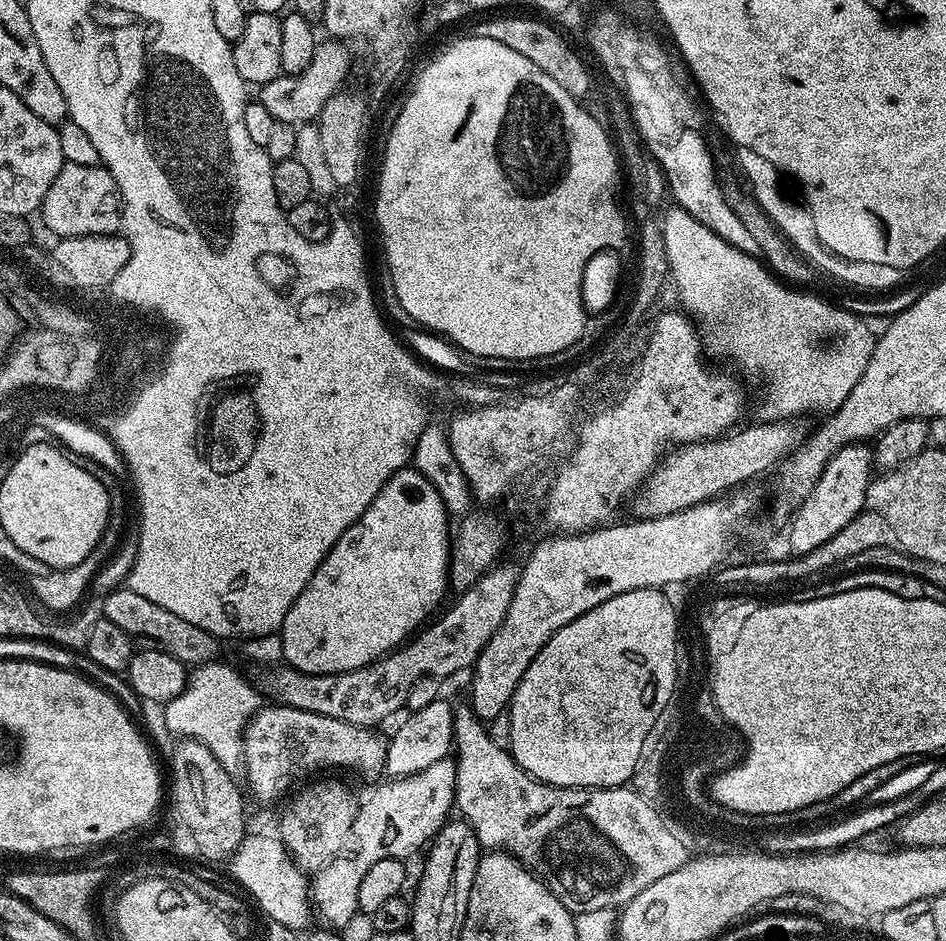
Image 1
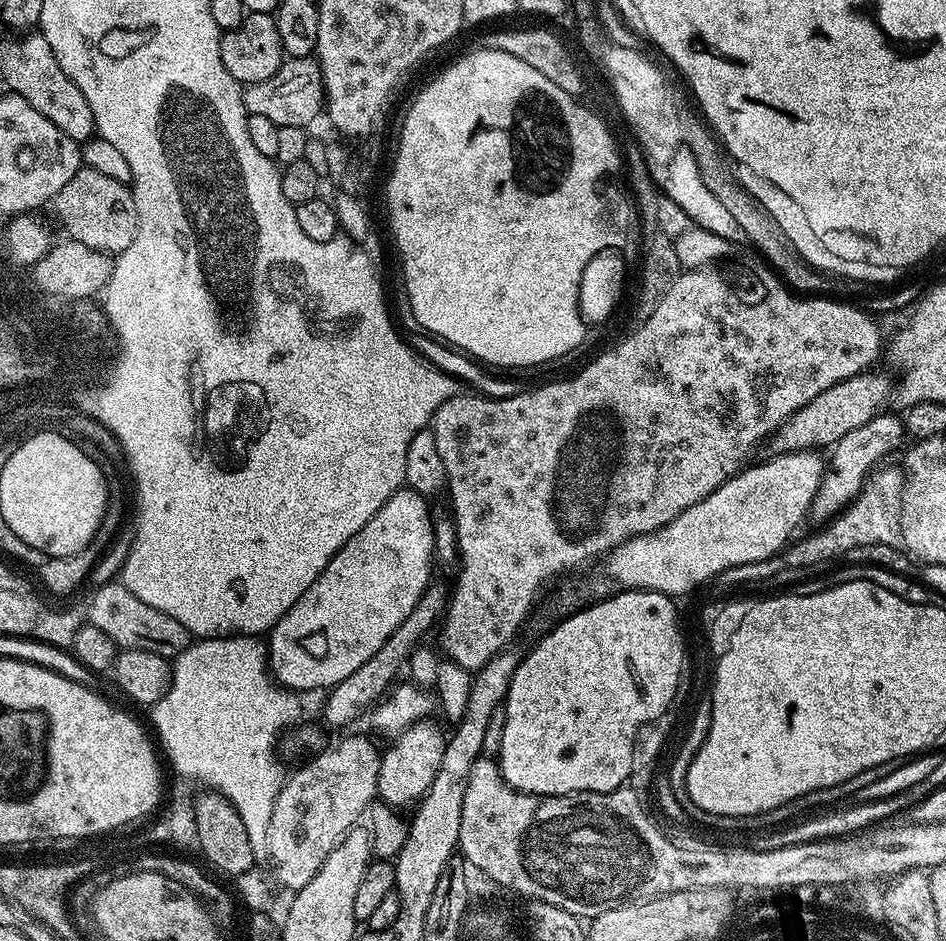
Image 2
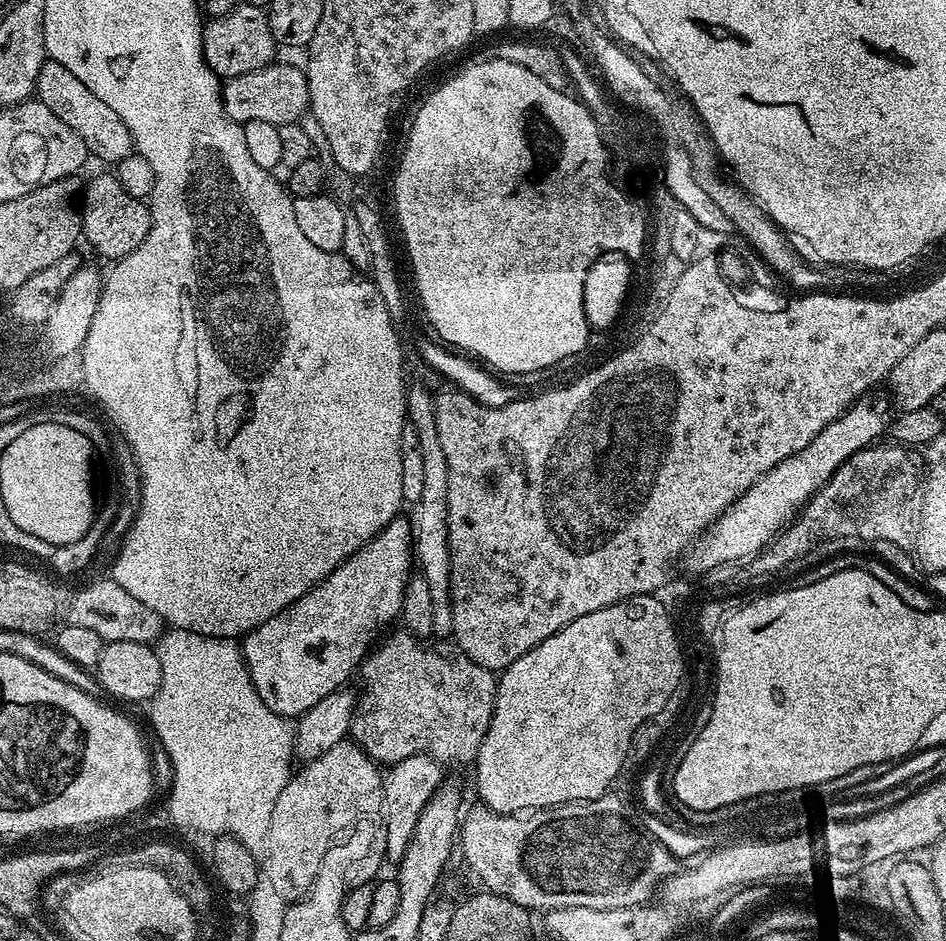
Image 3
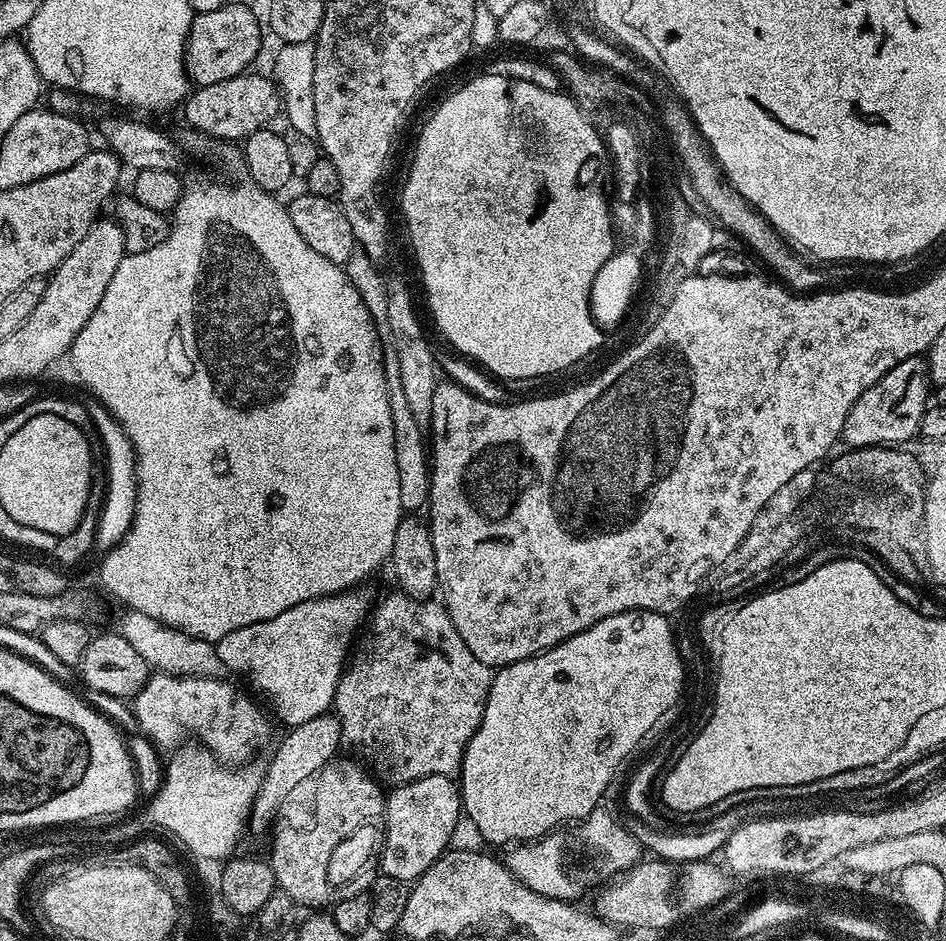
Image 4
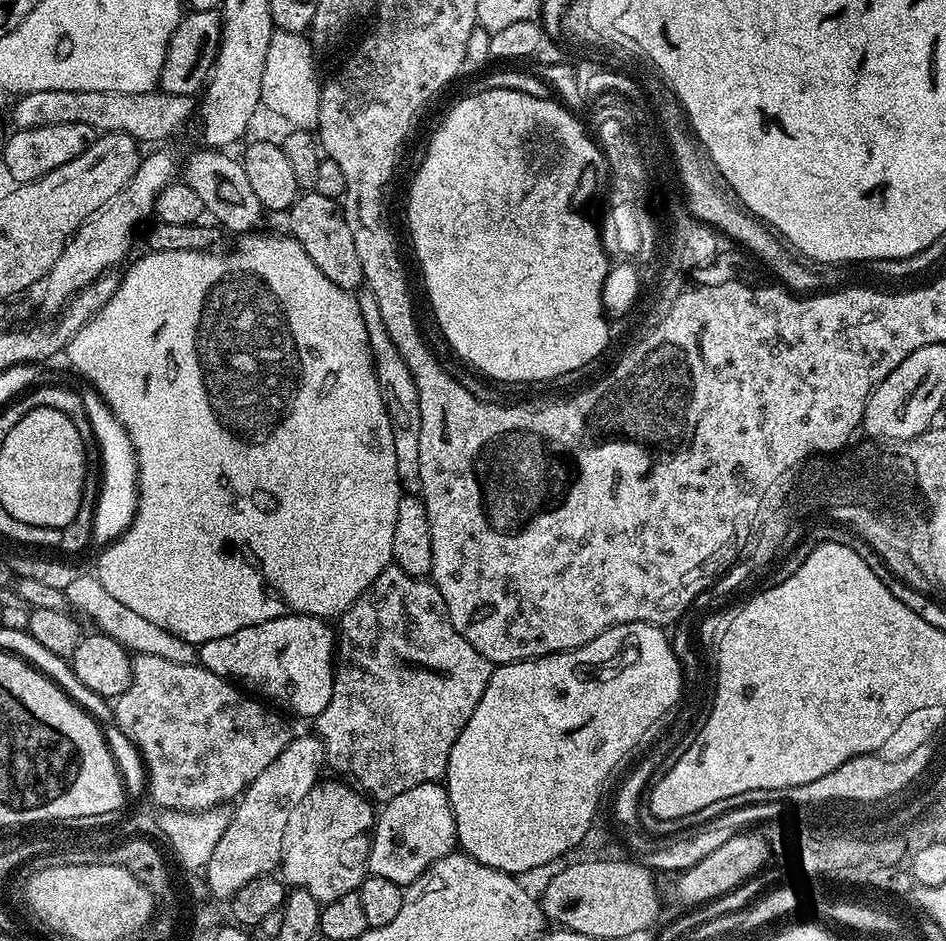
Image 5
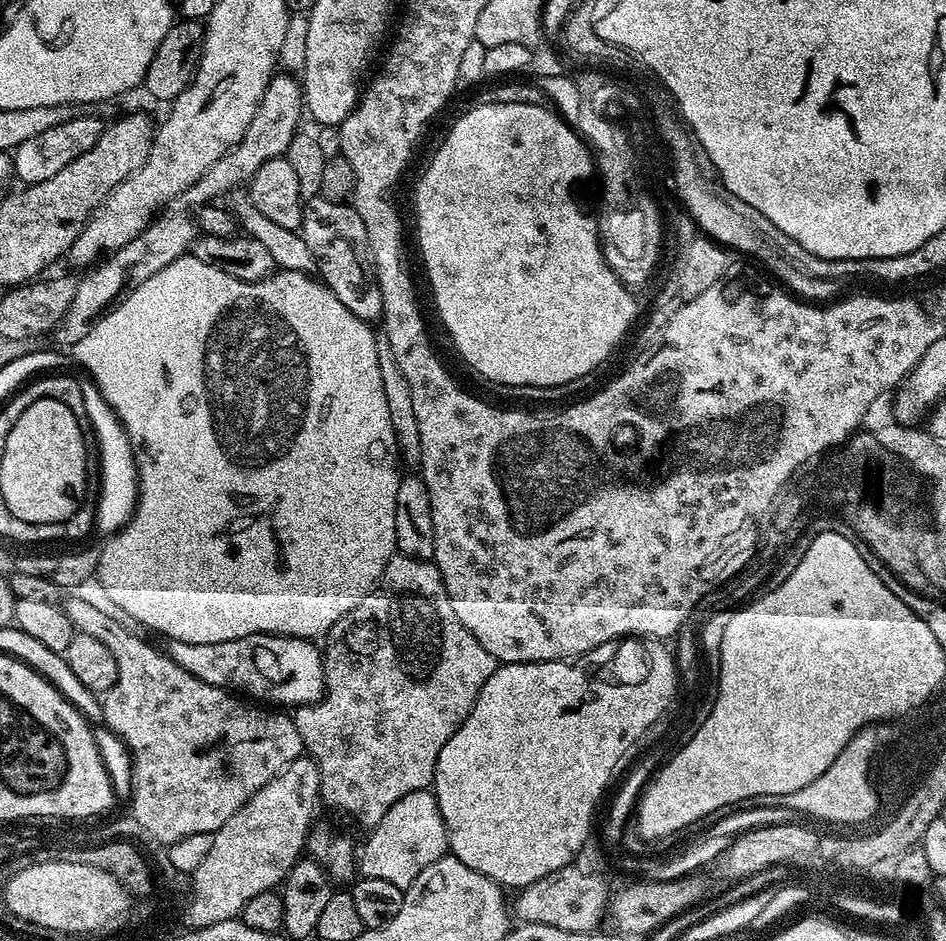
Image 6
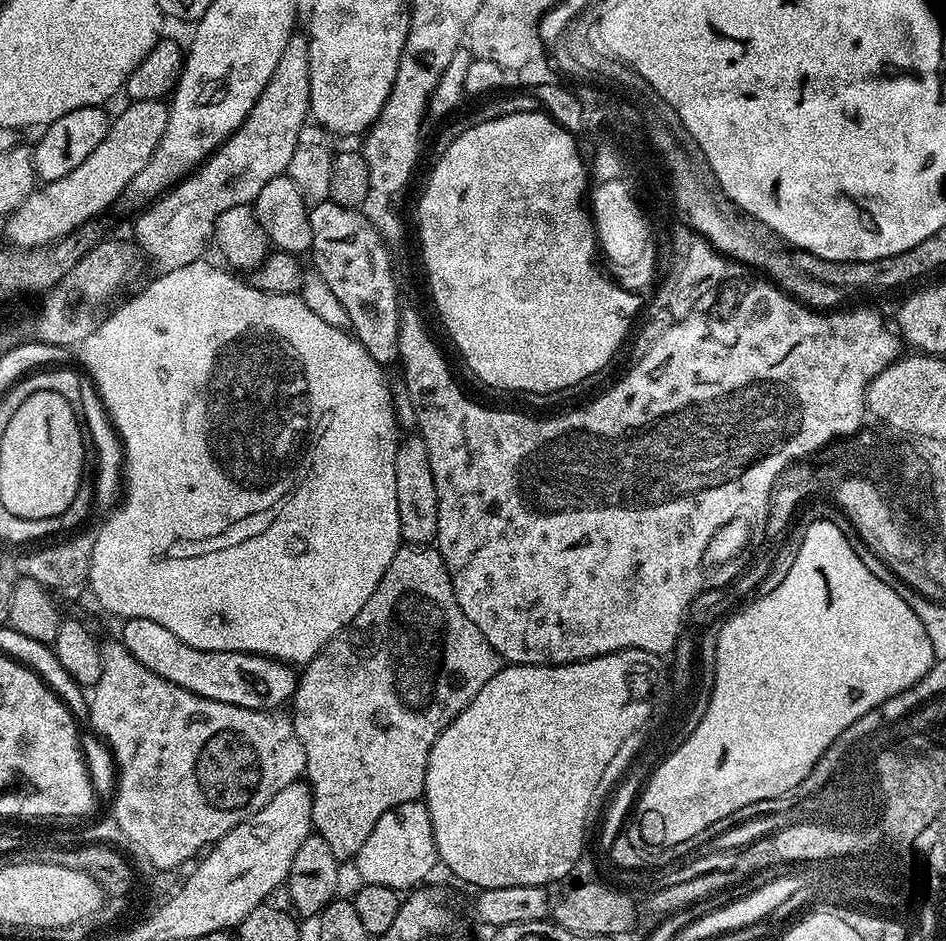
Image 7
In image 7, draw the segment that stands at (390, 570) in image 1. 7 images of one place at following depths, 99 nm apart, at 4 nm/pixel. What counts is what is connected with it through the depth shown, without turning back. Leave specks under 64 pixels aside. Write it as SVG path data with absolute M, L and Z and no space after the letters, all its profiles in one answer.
M150 618L125 619L123 624L122 642L126 650L146 666L146 670L154 670L154 674L166 678L166 682L174 682L174 686L182 686L182 690L190 690L202 698L243 708L276 710L287 705L296 691L297 669L282 660L260 656L256 652L198 650L194 646L186 646L186 642L170 634L166 626L150 622Z

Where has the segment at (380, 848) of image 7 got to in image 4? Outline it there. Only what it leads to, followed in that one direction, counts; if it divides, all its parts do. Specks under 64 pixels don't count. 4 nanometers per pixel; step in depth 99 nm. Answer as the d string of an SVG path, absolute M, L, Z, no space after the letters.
M427 776L393 787L386 797L382 819L384 849L378 852L379 871L390 878L415 882L422 873L430 870L439 856L449 851L453 843L456 823L462 820L460 789L451 776Z

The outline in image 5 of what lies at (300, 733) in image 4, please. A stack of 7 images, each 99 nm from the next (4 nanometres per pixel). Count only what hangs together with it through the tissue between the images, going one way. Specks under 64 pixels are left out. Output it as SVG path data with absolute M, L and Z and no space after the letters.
M293 735L286 750L250 782L242 795L235 801L228 817L228 825L222 838L214 846L214 852L206 867L209 890L217 901L228 902L246 882L257 880L260 876L275 873L281 867L283 858L283 834L290 812L308 794L321 779L320 767L326 764L324 744L319 736Z

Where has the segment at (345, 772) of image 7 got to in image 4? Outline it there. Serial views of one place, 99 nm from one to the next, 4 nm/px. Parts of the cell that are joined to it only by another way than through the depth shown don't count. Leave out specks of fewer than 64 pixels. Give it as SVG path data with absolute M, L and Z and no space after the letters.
M392 590L377 608L375 605L366 631L340 675L334 701L334 715L340 720L340 743L384 786L408 784L427 776L455 777L466 746L482 722L493 675L493 669L470 654L470 646L462 642L462 634L458 634L439 599L415 600Z

